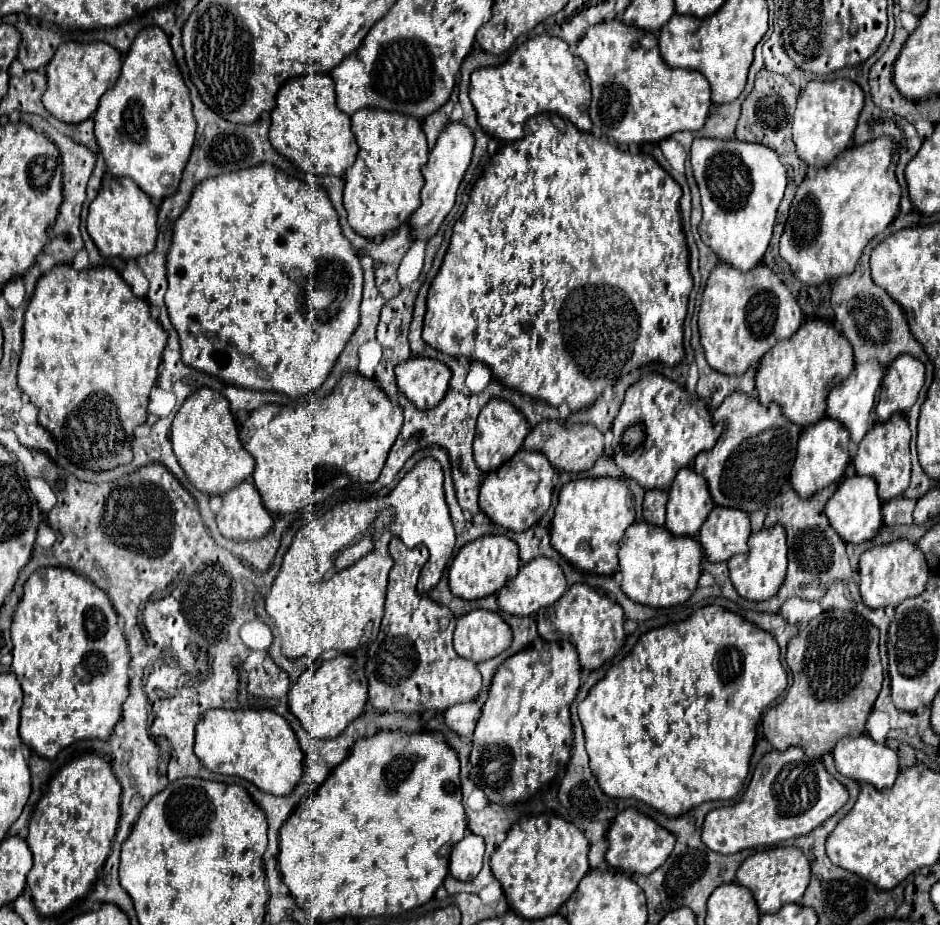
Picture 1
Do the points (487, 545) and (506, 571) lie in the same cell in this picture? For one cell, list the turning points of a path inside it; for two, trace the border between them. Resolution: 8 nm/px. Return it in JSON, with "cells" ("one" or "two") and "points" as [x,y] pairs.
{"cells":"one","points":[[484,553],[492,568]]}

